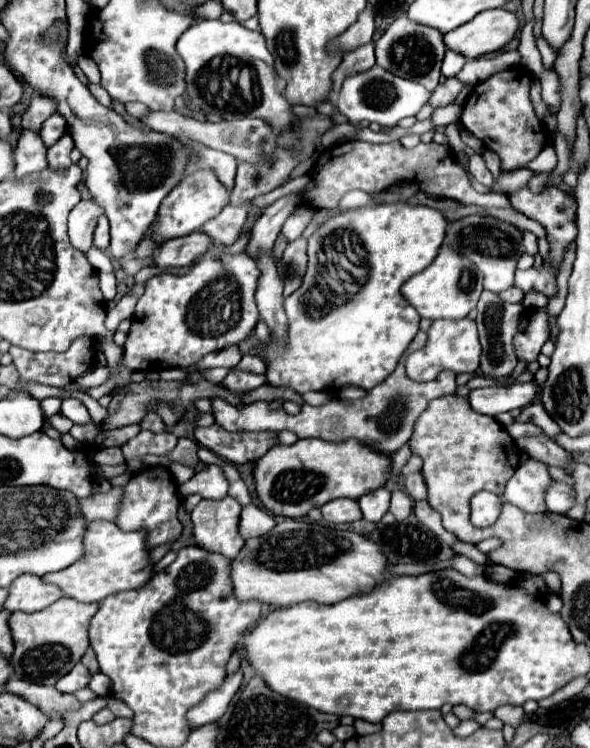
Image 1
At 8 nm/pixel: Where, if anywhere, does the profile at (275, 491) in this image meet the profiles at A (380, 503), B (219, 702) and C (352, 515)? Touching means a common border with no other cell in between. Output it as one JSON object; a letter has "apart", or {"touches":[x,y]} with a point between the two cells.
{"A":{"touches":[370,491]},"B":"apart","C":{"touches":[338,498]}}

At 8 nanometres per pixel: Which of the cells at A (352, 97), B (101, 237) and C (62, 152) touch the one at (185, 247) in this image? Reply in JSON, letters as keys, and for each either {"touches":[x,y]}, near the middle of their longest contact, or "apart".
{"A":"apart","B":"apart","C":"apart"}

